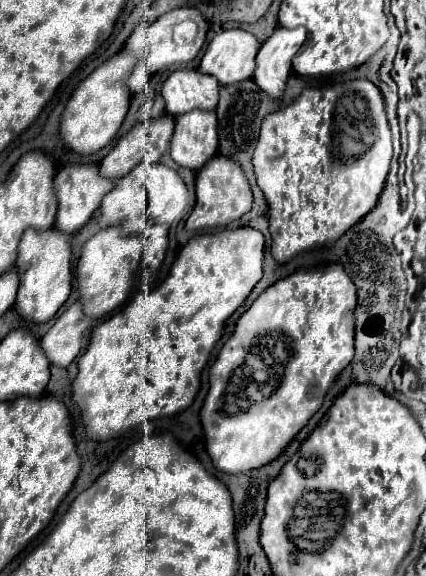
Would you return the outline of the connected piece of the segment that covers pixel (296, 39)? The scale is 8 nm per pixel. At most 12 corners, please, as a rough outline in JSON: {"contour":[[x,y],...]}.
{"contour":[[276,27],[256,55],[254,81],[280,97],[306,29]]}

